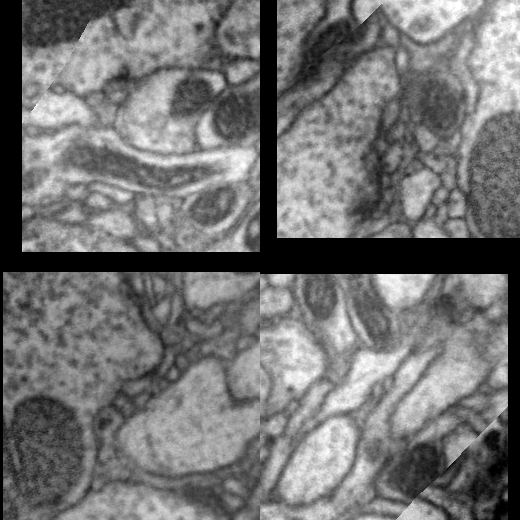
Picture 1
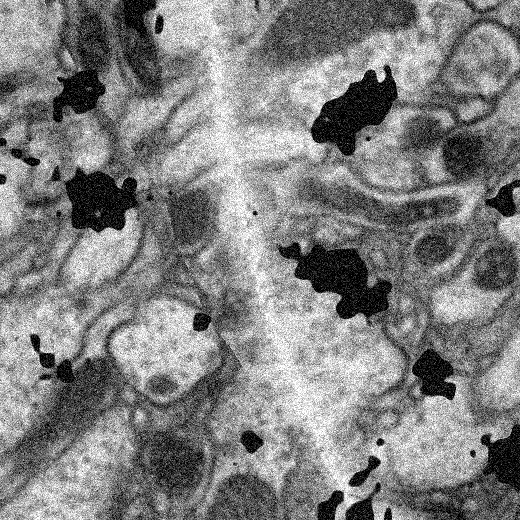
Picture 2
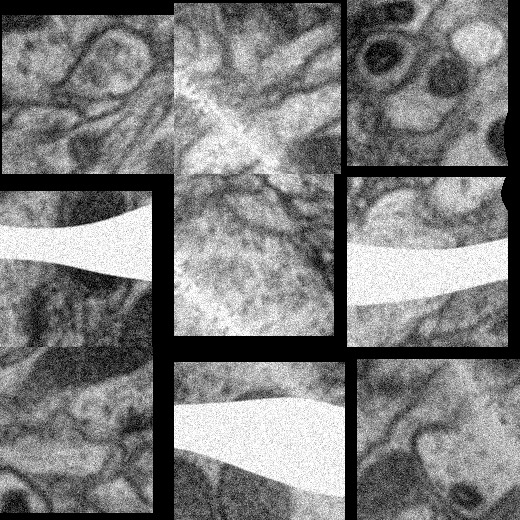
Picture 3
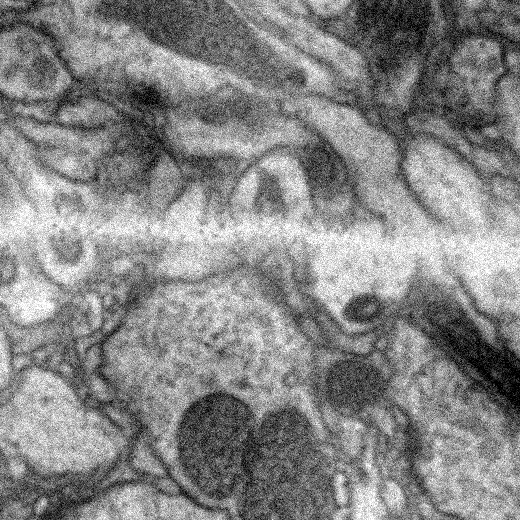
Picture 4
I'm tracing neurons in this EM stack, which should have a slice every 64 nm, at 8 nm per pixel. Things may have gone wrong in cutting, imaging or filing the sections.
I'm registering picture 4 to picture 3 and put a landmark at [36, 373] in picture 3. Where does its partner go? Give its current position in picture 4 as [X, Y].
[251, 45]

